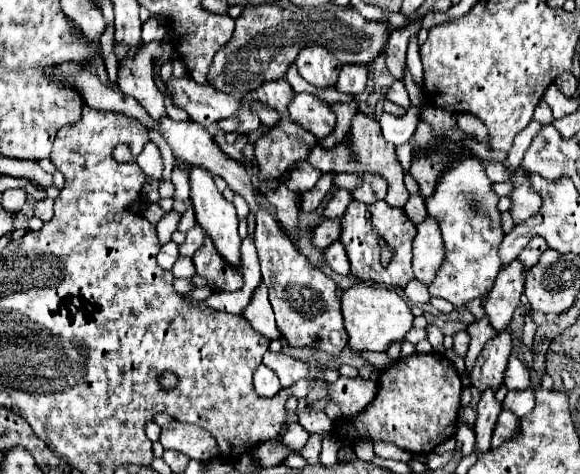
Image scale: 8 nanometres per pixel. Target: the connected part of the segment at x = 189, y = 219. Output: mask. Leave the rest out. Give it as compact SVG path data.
M189 205L187 209L185 209L185 213L181 215L181 221L179 221L179 231L181 233L187 233L191 227L195 227L195 213L193 213L193 207Z

